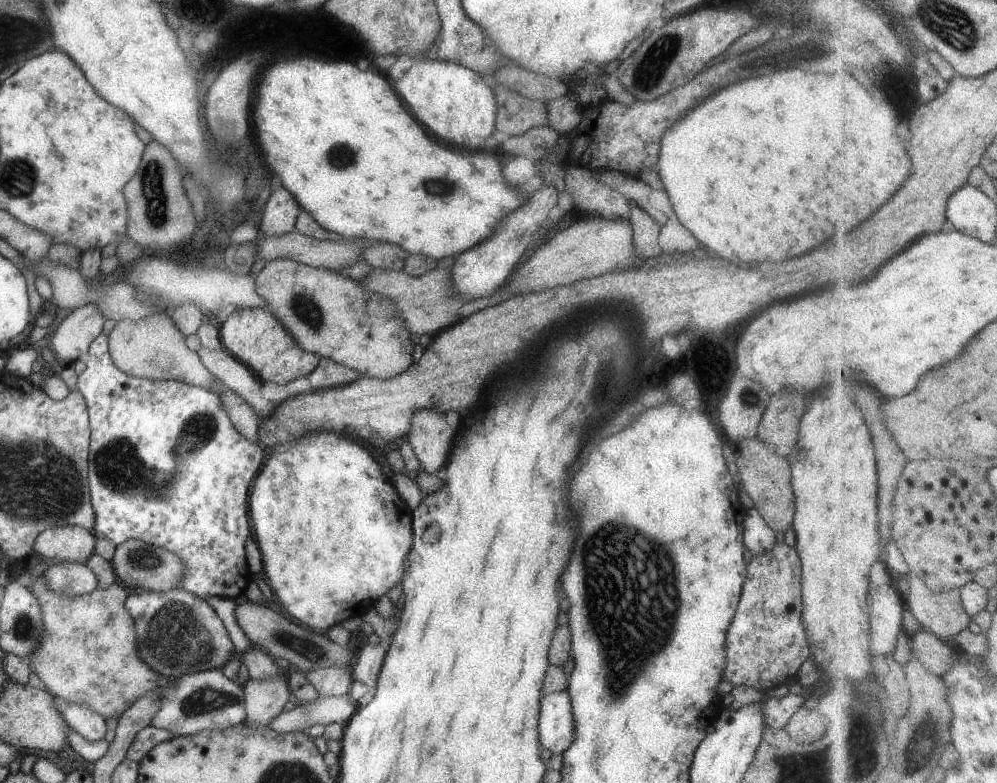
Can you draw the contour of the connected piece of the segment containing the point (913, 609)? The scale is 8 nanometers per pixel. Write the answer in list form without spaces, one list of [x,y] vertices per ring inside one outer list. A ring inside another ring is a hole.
[[[915,573],[906,576],[910,588],[906,596],[908,610],[923,630],[949,640],[969,628],[972,618],[963,606],[959,589],[935,594]]]

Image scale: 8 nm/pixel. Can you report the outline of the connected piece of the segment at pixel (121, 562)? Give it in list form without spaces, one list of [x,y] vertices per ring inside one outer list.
[[[127,539],[115,546],[110,562],[117,581],[133,589],[139,587],[145,591],[168,591],[176,588],[182,575],[183,562],[179,557],[137,539]]]

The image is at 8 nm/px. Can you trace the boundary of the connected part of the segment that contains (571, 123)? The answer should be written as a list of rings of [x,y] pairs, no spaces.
[[[563,95],[545,103],[548,125],[559,134],[569,133],[580,123],[583,107],[575,98]]]

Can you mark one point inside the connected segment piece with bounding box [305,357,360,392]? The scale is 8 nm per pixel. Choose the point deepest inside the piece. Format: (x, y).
(327, 373)

